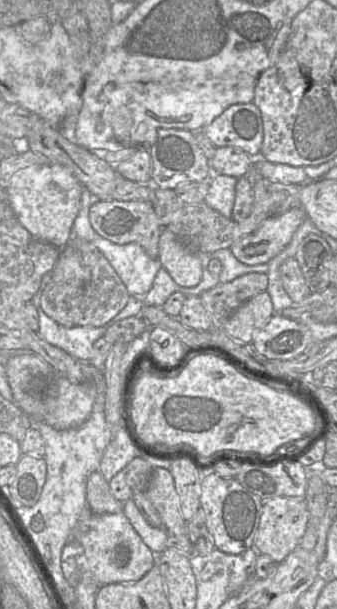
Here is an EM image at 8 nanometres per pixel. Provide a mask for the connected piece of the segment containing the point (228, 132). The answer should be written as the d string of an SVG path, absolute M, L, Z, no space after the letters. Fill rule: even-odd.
M253 102L229 106L202 131L216 148L238 147L254 159L260 156L263 122Z

